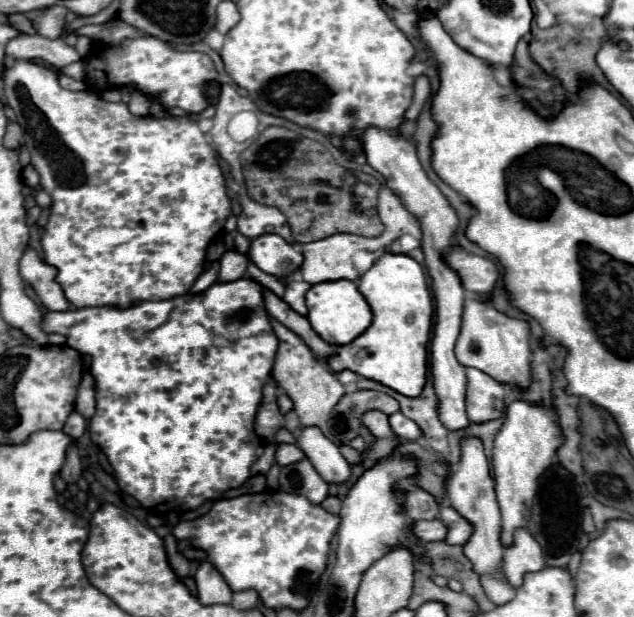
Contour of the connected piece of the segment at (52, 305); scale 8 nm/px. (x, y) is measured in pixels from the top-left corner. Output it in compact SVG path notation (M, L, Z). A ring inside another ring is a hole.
M31 247L25 249L21 261L19 261L19 273L21 277L33 287L39 301L49 311L67 311L69 301L63 295L61 285L57 283L57 269L49 263L45 263L39 253Z

